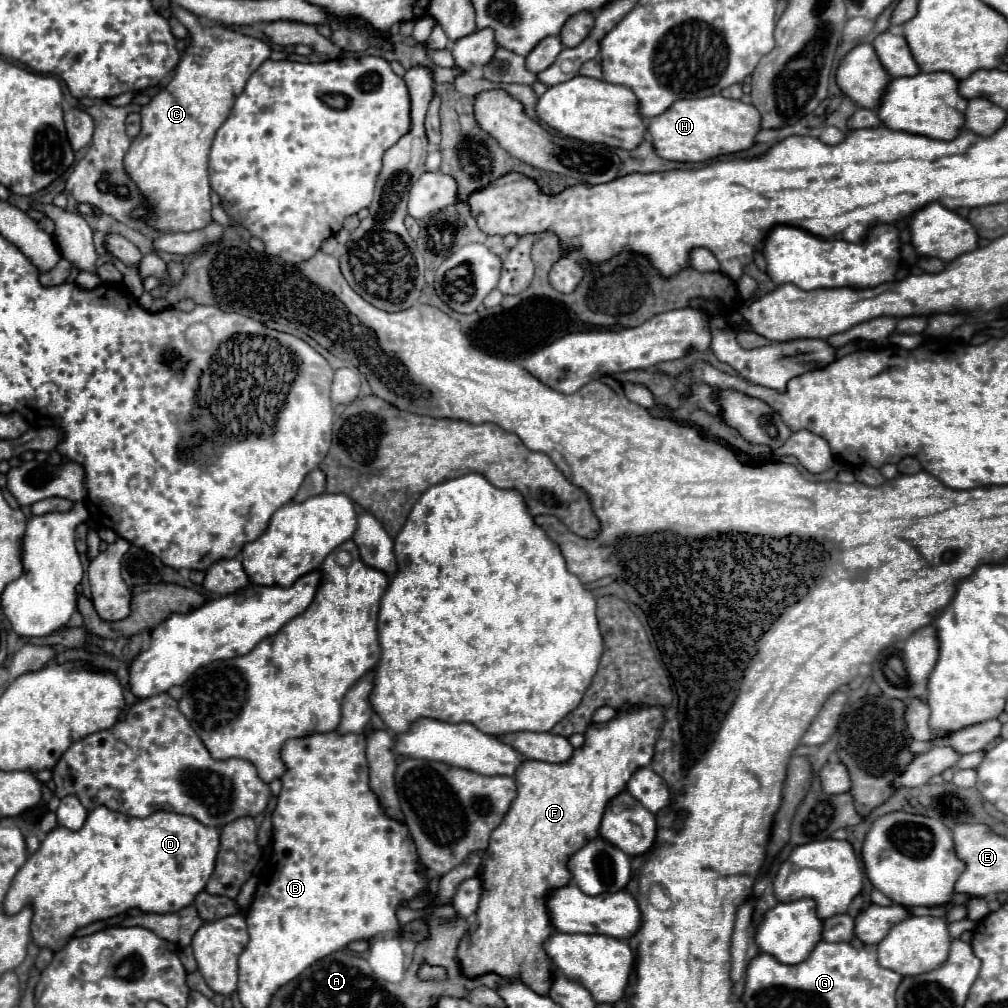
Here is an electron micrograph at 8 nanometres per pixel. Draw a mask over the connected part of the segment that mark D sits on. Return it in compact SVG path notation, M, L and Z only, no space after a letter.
M100 805L88 813L82 829L70 831L64 827L56 827L46 835L46 839L40 843L40 849L16 873L12 887L4 899L4 911L8 915L14 915L32 901L34 913L46 913L40 923L32 921L32 939L40 947L52 947L54 951L58 951L70 941L76 929L94 921L122 915L128 909L142 909L146 913L176 913L188 907L194 901L196 893L206 887L210 873L214 871L218 847L218 829L200 825L200 821L196 821L194 817L156 811L144 819L138 819Z

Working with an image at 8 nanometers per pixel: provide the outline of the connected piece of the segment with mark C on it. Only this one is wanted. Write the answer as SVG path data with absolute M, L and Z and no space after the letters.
M182 7L174 9L174 17L192 33L192 43L172 81L142 107L142 131L124 157L124 169L148 205L136 207L132 211L134 219L142 217L148 227L162 233L190 233L204 229L212 219L208 153L214 135L226 121L248 77L270 57L270 45L220 25L200 27L196 15Z

